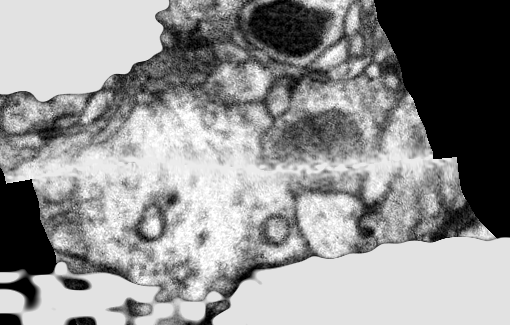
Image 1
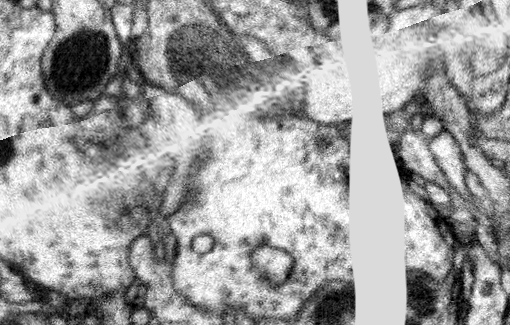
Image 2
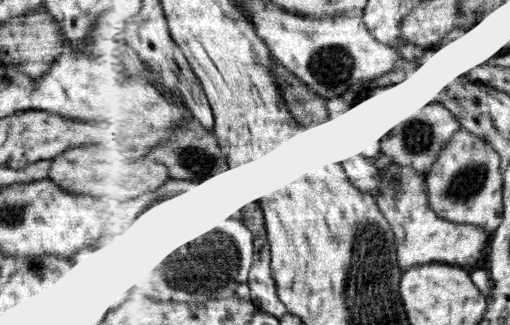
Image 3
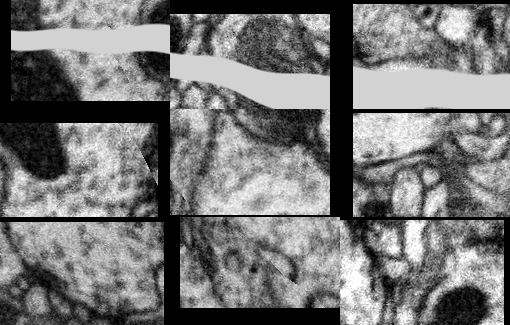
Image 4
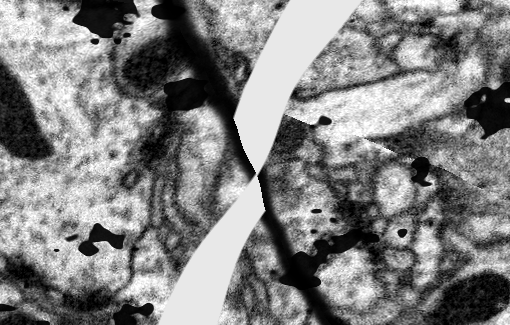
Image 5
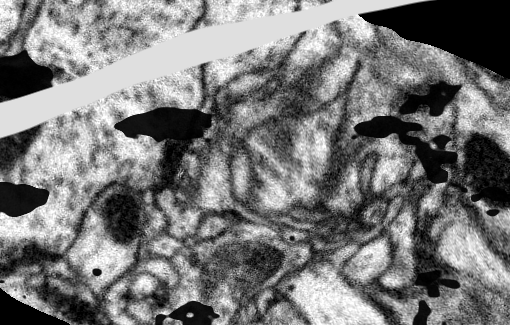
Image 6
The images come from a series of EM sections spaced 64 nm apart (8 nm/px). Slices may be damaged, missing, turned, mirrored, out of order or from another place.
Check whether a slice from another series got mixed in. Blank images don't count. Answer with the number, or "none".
3

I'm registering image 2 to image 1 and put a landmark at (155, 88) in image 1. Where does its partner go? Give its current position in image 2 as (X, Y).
(157, 194)

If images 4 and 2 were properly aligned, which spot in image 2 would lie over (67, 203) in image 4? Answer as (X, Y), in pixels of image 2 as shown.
(25, 191)

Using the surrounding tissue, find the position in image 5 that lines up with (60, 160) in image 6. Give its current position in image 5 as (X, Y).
(60, 93)

